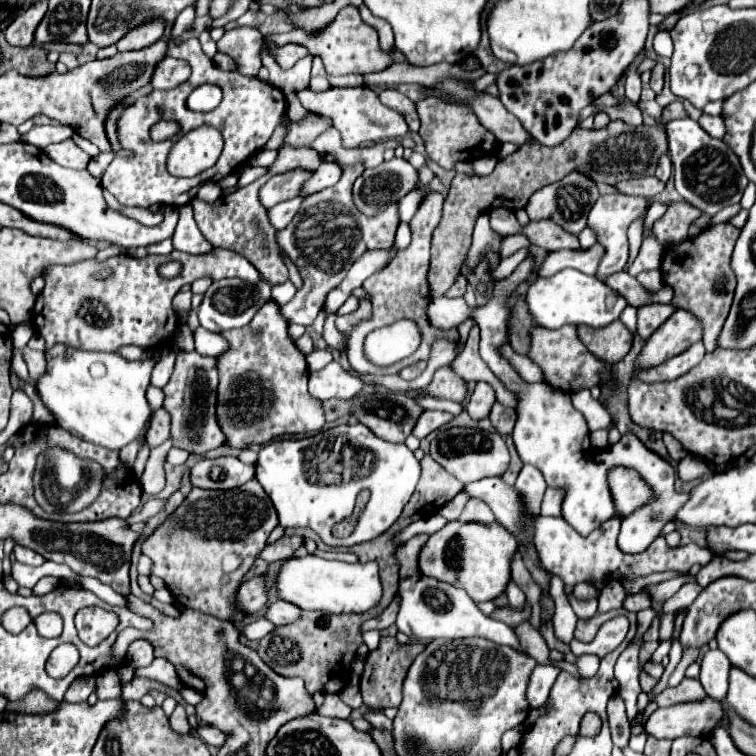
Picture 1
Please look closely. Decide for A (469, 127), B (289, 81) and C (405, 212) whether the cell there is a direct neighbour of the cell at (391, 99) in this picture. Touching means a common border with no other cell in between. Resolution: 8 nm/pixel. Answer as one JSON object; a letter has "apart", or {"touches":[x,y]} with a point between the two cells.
{"A":{"touches":[419,118]},"B":"apart","C":"apart"}

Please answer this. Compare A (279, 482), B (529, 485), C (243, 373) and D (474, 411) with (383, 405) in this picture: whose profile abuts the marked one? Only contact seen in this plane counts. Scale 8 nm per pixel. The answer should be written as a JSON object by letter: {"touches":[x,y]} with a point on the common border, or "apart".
{"A":{"touches":[378,435]},"B":"apart","C":{"touches":[323,411]},"D":"apart"}

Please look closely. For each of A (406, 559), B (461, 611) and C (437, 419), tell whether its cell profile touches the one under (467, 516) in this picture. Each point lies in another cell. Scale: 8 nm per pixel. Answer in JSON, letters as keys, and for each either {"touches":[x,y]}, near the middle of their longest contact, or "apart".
{"A":"apart","B":"apart","C":"apart"}

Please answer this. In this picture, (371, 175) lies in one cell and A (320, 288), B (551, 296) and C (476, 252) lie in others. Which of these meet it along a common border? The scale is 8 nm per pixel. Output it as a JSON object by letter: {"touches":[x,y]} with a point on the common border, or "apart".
{"A":{"touches":[362,211]},"B":"apart","C":"apart"}

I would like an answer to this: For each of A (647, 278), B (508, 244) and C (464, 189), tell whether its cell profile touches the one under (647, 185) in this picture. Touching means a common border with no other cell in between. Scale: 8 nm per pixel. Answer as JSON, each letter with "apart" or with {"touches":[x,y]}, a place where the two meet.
{"A":"apart","B":"apart","C":{"touches":[633,178]}}

